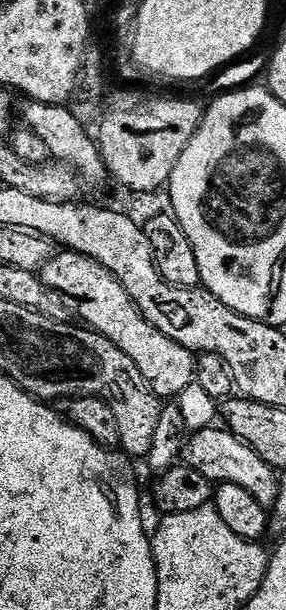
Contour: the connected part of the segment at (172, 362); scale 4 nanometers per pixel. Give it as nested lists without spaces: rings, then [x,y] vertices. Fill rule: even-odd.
[[[59,252],[46,262],[38,275],[45,288],[57,292],[57,296],[61,296],[61,304],[65,304],[67,311],[84,327],[108,338],[114,346],[121,348],[121,352],[125,352],[125,356],[129,356],[129,360],[133,360],[133,364],[137,364],[137,368],[141,368],[141,376],[145,376],[160,400],[178,399],[185,388],[193,385],[196,355],[181,348],[177,340],[169,340],[165,332],[157,332],[157,328],[141,316],[129,292],[125,292],[123,285],[108,270],[101,268],[101,264],[80,254]]]

